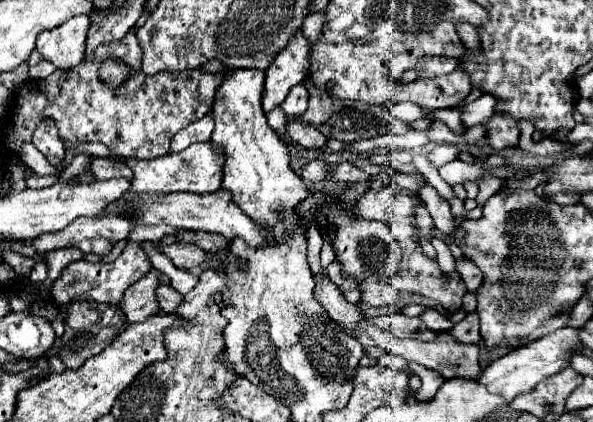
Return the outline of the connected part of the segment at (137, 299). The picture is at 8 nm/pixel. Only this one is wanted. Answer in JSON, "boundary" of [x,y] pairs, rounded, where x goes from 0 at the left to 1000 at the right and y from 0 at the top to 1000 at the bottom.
{"boundary":[[[256,635],[243,659],[226,668],[223,682],[212,687],[202,725],[212,744],[212,763],[243,763],[253,749],[266,744],[266,706],[263,706],[263,682],[270,678],[270,640]]]}

